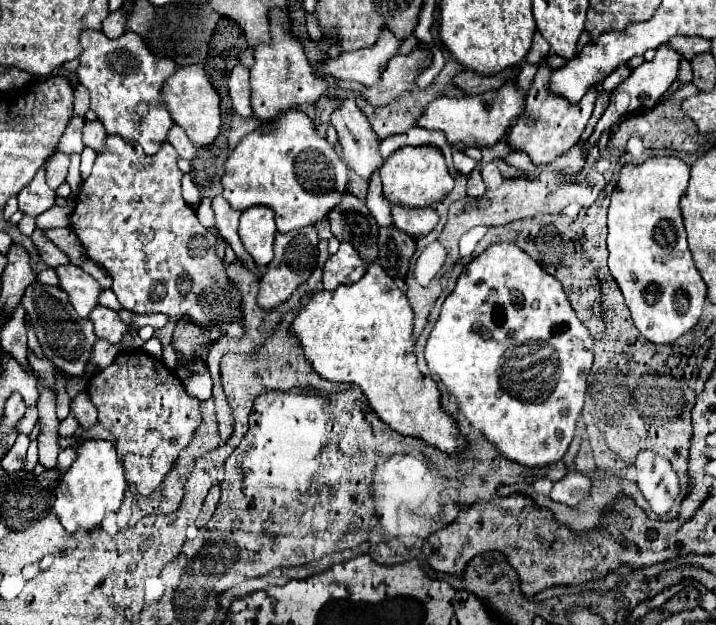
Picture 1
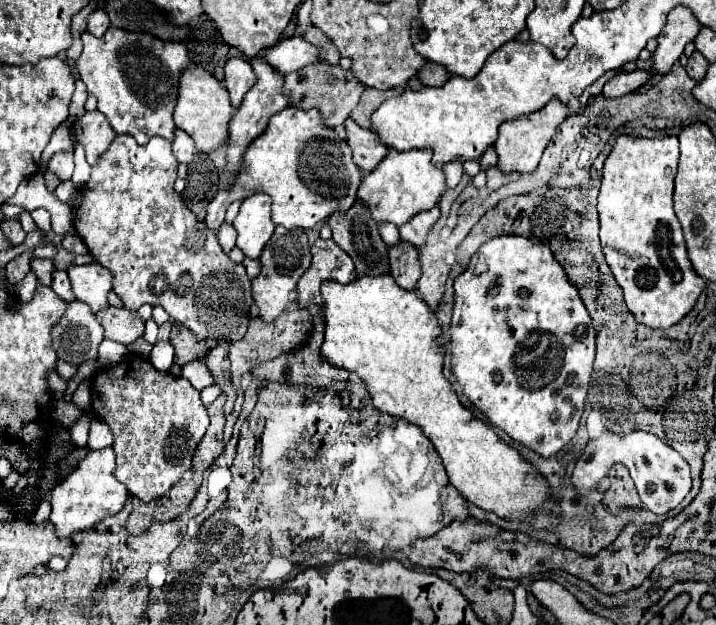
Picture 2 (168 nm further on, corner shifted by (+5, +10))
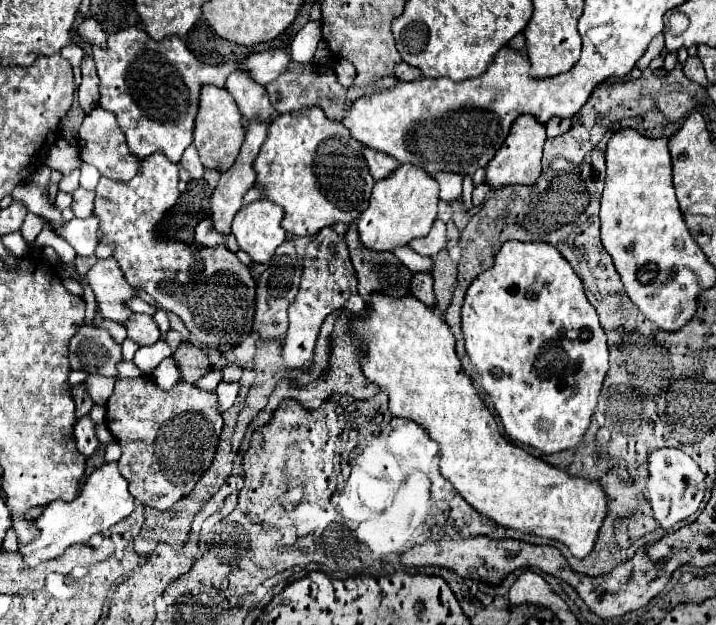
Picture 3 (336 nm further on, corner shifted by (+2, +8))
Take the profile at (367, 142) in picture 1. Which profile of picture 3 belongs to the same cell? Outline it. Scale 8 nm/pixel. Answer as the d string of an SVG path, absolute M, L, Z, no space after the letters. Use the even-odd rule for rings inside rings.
M365 148L363 154L365 154L365 160L367 160L367 164L369 164L371 176L373 176L375 180L383 180L383 178L387 178L389 174L393 174L393 172L399 168L399 164L397 164L395 158L389 158L387 154L381 154L381 152L377 152L377 150Z

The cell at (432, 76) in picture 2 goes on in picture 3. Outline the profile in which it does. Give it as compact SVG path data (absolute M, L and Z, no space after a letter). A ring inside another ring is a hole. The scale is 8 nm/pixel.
M399 62L399 64L395 66L393 76L395 76L395 78L399 78L399 80L407 80L407 82L411 82L411 80L421 78L423 74L421 74L421 70L417 70L415 66L409 66L407 62Z

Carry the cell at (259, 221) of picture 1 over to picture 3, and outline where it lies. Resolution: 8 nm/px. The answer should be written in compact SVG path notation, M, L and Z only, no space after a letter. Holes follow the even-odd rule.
M257 200L245 204L235 214L231 232L235 234L239 248L247 252L253 258L253 262L269 262L277 246L285 242L287 232L281 228L283 212L285 210L273 202Z

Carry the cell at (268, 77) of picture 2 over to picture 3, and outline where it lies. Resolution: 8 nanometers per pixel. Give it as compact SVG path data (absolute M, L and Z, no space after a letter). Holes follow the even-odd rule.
M249 120L247 122L247 136L245 136L245 142L241 146L241 152L235 160L235 164L221 174L221 180L217 184L217 188L213 190L211 194L211 208L209 208L209 218L213 220L215 224L215 230L223 236L229 236L231 234L231 222L233 222L233 216L237 214L237 210L243 206L243 196L245 192L255 184L257 180L257 174L253 170L253 162L259 154L259 148L267 136L267 128L269 128L269 122L257 122L257 120Z

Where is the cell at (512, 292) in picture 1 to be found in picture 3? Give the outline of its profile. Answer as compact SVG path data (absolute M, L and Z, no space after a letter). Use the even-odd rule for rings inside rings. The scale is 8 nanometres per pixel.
M505 242L495 254L493 266L469 286L461 318L467 356L477 366L481 386L495 402L505 432L543 454L577 446L597 406L609 368L609 348L597 312L587 300L579 276L561 252L545 242Z

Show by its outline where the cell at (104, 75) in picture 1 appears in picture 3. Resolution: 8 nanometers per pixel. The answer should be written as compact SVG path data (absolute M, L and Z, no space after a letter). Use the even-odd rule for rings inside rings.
M125 28L109 36L107 48L91 48L91 54L99 72L99 106L115 112L119 128L123 130L129 150L139 158L163 152L173 164L181 160L185 148L193 142L193 124L199 110L199 94L207 84L225 88L231 72L245 70L255 82L267 86L275 80L291 60L287 50L261 50L251 52L241 62L223 64L203 64L199 62L185 42L177 36L167 36L155 42L143 28Z

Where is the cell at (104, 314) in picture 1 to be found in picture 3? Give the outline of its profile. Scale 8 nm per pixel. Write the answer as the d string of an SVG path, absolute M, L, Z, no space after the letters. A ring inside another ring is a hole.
M133 314L129 318L129 322L125 322L127 328L127 336L137 342L139 346L149 346L155 344L161 338L161 332L153 320L153 316L149 314Z

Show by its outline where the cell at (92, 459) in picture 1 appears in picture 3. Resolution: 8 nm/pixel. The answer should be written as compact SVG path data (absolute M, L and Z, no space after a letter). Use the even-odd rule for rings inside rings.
M103 464L87 478L75 500L53 500L45 506L43 514L37 520L33 520L33 526L39 530L39 536L19 546L19 554L23 556L27 566L33 566L33 562L59 558L69 546L87 544L91 536L109 530L119 520L127 518L133 510L135 502L127 490L127 480L121 476L117 464Z

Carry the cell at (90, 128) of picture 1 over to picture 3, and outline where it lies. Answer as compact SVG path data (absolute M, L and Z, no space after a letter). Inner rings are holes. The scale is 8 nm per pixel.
M95 106L85 116L85 120L81 124L81 130L79 130L79 152L81 152L81 160L93 164L101 172L101 176L105 176L105 178L127 182L129 178L139 174L141 160L129 152L125 136L121 132L121 128L117 126L115 114L103 110L101 106Z

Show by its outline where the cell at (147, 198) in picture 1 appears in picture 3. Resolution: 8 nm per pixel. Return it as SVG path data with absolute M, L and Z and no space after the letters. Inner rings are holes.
M151 154L141 162L139 174L129 182L115 182L109 178L101 178L95 190L97 192L95 216L99 218L99 228L105 236L103 244L105 242L115 244L113 258L119 262L125 280L135 290L145 290L147 294L151 294L159 308L177 314L195 340L199 340L209 348L227 352L235 348L251 332L253 314L255 314L255 278L251 276L251 270L245 264L241 264L241 260L233 252L229 252L223 244L203 248L191 242L183 244L159 236L157 230L161 228L163 216L179 198L179 190L177 190L179 168L181 168L179 164L169 162L163 154Z

